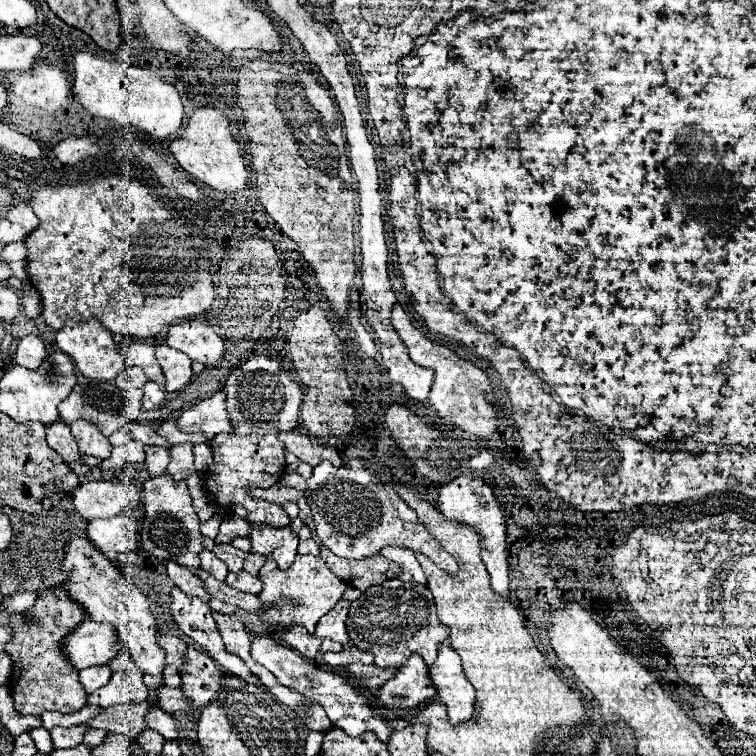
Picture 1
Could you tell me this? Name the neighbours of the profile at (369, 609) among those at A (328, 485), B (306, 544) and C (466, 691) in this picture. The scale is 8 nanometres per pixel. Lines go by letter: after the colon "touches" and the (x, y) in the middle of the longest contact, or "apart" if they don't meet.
A: touches (398, 547)
B: apart
C: touches (437, 652)

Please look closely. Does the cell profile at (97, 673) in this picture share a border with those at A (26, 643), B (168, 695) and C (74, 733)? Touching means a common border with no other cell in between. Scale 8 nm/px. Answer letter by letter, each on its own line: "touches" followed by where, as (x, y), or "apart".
A: touches (82, 684)
B: apart
C: apart

